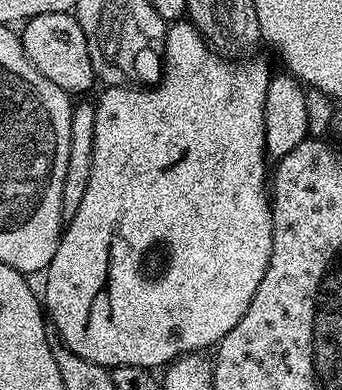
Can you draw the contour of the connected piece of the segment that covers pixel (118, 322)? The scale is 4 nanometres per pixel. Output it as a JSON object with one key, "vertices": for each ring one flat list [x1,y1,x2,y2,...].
{"vertices":[[181,18,169,23,164,33,164,71,159,84,151,90,141,90,136,86,108,86,103,89,105,92,100,100,95,101,94,166,90,166,90,183,86,185,78,214,67,221,58,250,43,277,44,292,42,288,42,304,55,335,57,332,63,344,78,354,78,358,86,358,86,362,109,370,118,366,160,370,179,356,200,354,219,344,223,336,238,326,242,314,246,314,258,290,258,282,262,282,262,274,266,274,272,253,270,164,268,168,264,150,264,111,266,90,274,75,266,61,248,59,252,58,239,62,225,58,191,22]]}

